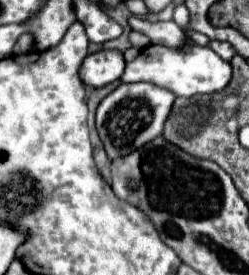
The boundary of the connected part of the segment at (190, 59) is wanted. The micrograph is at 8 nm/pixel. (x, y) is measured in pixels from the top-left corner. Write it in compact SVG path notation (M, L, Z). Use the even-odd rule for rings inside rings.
M186 38L186 44L180 48L170 48L162 44L150 44L146 46L132 62L126 64L126 70L122 74L122 82L150 82L160 88L166 88L174 92L176 96L196 96L196 94L212 94L220 92L228 86L232 76L232 66L224 62L214 50L198 46L190 38Z

